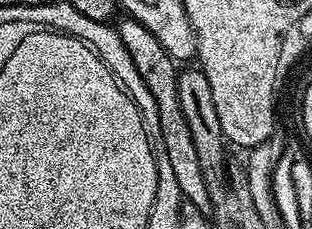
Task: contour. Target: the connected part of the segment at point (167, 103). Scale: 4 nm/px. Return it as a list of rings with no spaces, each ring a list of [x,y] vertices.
[[[125,16],[122,22],[116,23],[115,29],[119,40],[127,48],[127,56],[138,70],[139,76],[143,76],[143,84],[147,84],[151,96],[155,96],[155,104],[159,104],[159,132],[163,136],[163,148],[167,148],[167,161],[175,171],[175,177],[179,183],[179,192],[186,203],[199,207],[200,210],[212,211],[211,196],[207,196],[207,180],[203,180],[203,172],[199,168],[199,155],[195,153],[195,143],[191,140],[191,131],[187,128],[187,119],[183,116],[183,108],[179,105],[179,73],[178,63],[173,57],[151,36],[151,32],[139,20]]]

